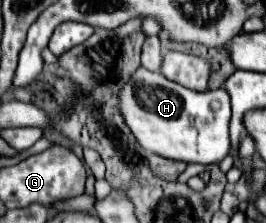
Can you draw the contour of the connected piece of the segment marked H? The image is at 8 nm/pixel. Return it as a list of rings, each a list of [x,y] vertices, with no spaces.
[[[138,67],[132,79],[120,87],[120,115],[140,147],[164,159],[214,165],[228,155],[230,99],[222,87],[198,93],[168,81],[162,73]]]

